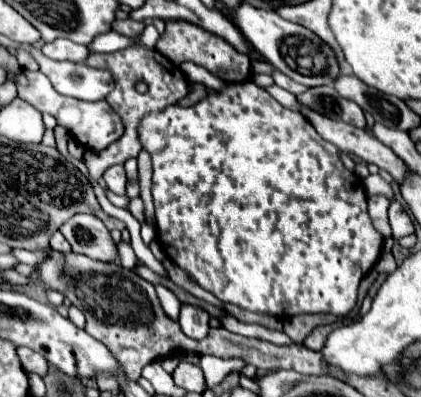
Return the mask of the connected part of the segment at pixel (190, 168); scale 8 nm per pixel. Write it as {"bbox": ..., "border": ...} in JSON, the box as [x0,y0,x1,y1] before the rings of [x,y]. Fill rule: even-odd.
{"bbox":[138,81,384,317],"border":[[[244,81],[244,83],[230,83],[220,93],[210,93],[196,105],[190,107],[170,105],[164,107],[162,111],[152,111],[150,115],[144,115],[144,119],[138,125],[138,137],[142,147],[150,153],[152,167],[154,167],[152,195],[156,207],[158,241],[162,243],[164,253],[206,291],[214,293],[224,303],[232,303],[242,309],[250,309],[258,313],[270,313],[276,317],[290,317],[302,313],[346,315],[356,305],[358,283],[378,261],[384,239],[374,229],[368,213],[368,196],[362,181],[342,165],[340,149],[334,147],[332,143],[326,143],[318,135],[318,131],[310,127],[304,115],[282,107],[268,91],[256,87],[252,81]]]}

